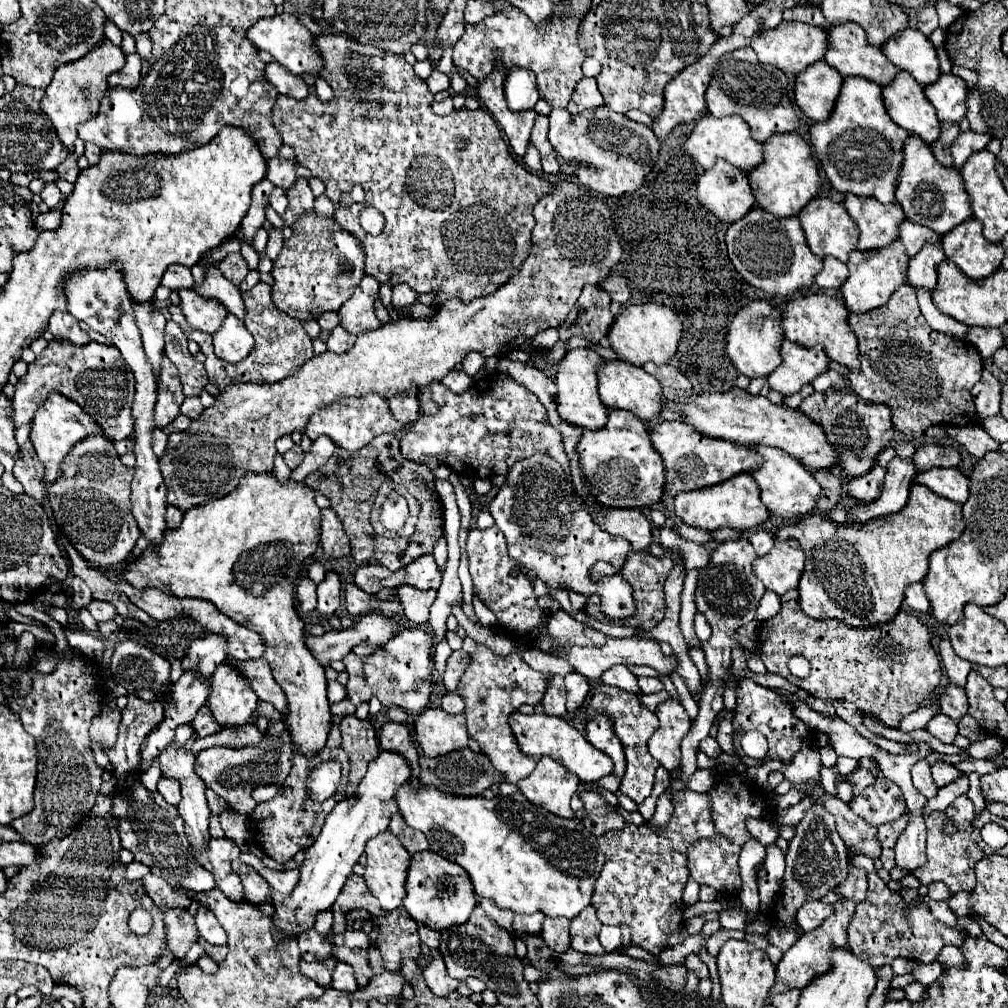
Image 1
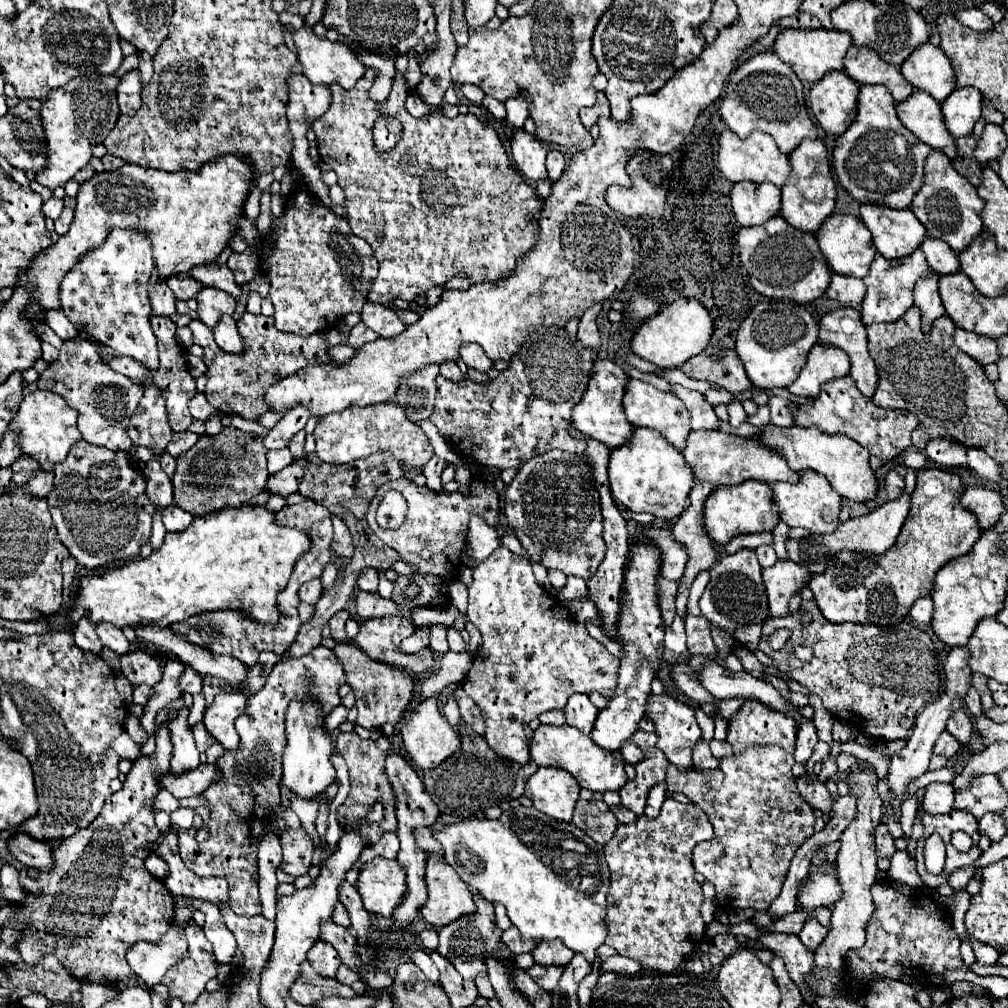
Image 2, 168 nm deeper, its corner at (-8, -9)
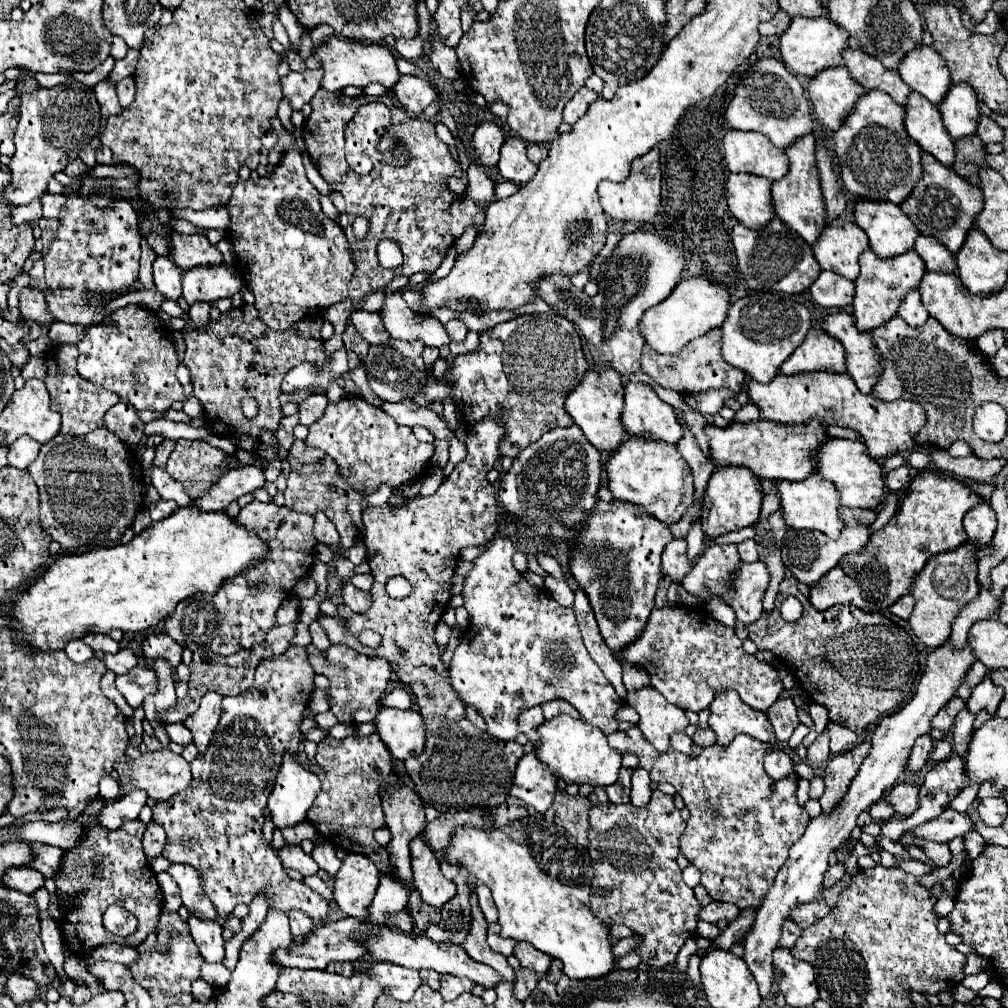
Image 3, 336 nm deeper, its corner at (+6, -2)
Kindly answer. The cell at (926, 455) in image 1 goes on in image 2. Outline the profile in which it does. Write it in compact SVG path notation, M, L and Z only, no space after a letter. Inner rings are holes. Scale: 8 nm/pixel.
M920 469L916 489L914 489L912 501L910 501L910 513L908 513L908 519L904 521L904 527L902 527L896 543L878 557L866 557L866 555L858 555L858 553L840 551L830 559L830 563L822 575L816 575L810 579L808 587L814 591L814 599L822 611L822 615L832 623L846 623L846 621L866 623L866 621L870 621L874 625L898 625L908 615L908 611L916 599L930 595L936 571L940 567L944 567L948 561L966 555L982 535L976 515L960 503L962 493L964 493L964 485L956 473L944 471L944 469Z

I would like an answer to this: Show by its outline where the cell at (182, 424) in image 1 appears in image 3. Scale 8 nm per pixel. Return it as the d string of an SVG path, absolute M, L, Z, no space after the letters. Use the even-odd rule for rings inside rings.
M162 440L162 444L156 448L156 458L154 458L154 464L156 466L164 466L168 456L172 454L174 450L174 440Z

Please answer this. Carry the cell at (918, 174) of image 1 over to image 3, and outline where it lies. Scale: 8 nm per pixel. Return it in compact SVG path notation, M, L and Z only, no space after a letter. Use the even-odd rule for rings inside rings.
M922 152L922 168L924 168L922 178L916 182L912 194L900 204L900 208L914 222L914 226L920 230L920 234L934 236L952 254L956 254L964 244L964 238L966 238L976 214L980 212L980 206L984 204L982 190L972 186L964 178L960 178L952 168L944 166L928 152Z

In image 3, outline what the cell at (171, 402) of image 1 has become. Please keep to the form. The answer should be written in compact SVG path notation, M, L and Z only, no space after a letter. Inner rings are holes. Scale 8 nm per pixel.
M128 304L124 308L116 310L116 330L108 330L108 326L92 326L84 332L84 338L76 344L80 350L78 356L78 374L82 378L88 378L90 382L120 394L120 400L132 402L136 410L168 410L172 402L184 400L182 384L176 380L176 350L172 344L172 334L168 328L158 320L158 316L152 310L146 310L136 304Z

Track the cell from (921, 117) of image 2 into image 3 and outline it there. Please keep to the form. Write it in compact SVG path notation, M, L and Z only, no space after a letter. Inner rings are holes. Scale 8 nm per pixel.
M910 92L904 110L904 126L908 136L912 136L924 152L930 152L942 164L950 166L954 162L954 140L948 138L936 106L928 102L922 94Z

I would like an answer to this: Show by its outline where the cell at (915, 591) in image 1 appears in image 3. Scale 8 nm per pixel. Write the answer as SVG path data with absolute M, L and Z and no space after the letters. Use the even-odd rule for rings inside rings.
M906 594L906 596L898 598L898 600L890 606L890 612L896 614L898 618L902 618L902 620L908 620L910 614L912 614L912 610L914 610L914 596L912 596L912 594Z

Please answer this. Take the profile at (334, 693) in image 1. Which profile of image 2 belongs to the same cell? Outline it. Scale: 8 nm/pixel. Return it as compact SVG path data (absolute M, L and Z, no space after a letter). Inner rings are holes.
M338 705L338 707L326 717L326 729L328 729L328 731L334 731L334 729L346 719L346 715L348 715L348 709L342 707L342 705Z

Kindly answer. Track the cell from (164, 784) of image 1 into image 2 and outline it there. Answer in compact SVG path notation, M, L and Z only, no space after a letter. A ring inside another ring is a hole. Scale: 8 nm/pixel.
M160 789L160 791L158 791L158 795L156 795L156 797L154 797L154 801L152 801L152 811L172 813L172 811L176 811L178 807L180 807L178 799L176 799L176 797L172 797L166 789Z

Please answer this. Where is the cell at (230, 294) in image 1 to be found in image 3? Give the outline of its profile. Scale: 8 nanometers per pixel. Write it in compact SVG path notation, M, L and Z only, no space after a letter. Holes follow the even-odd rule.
M172 234L172 260L180 270L192 270L196 266L218 266L222 254L216 246L210 246L206 236L200 234Z

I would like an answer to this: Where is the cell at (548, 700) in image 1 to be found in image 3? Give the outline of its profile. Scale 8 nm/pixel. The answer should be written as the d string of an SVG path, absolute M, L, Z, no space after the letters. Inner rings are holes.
M536 706L536 708L528 708L524 714L520 714L518 718L518 726L520 726L520 732L524 732L528 736L530 742L536 740L536 732L534 728L540 726L540 722L544 722L544 714L542 714L542 708Z

